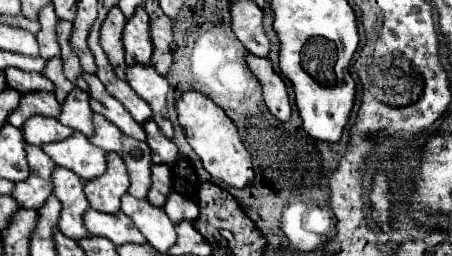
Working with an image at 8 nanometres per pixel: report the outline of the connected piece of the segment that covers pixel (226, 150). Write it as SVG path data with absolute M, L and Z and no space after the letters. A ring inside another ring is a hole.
M183 91L175 99L175 109L177 109L179 123L185 131L185 137L189 141L189 145L193 147L193 151L203 161L205 171L209 171L213 177L225 181L231 187L245 189L245 187L253 185L255 173L251 169L251 155L245 149L235 123L225 115L225 111L217 103L213 103L203 93Z

